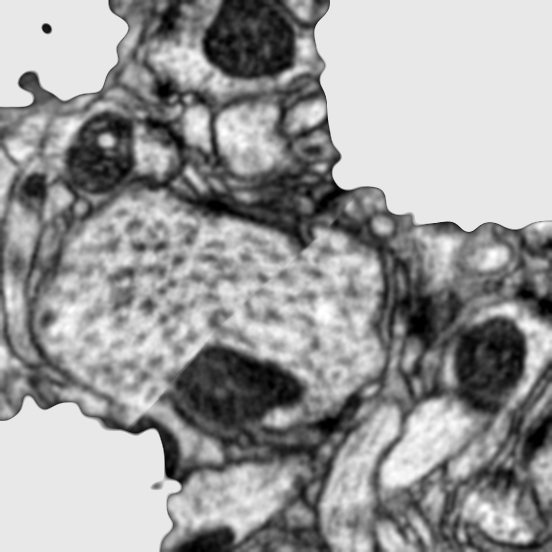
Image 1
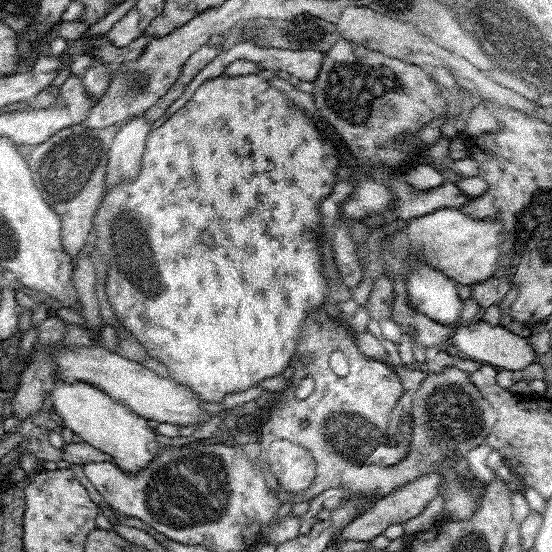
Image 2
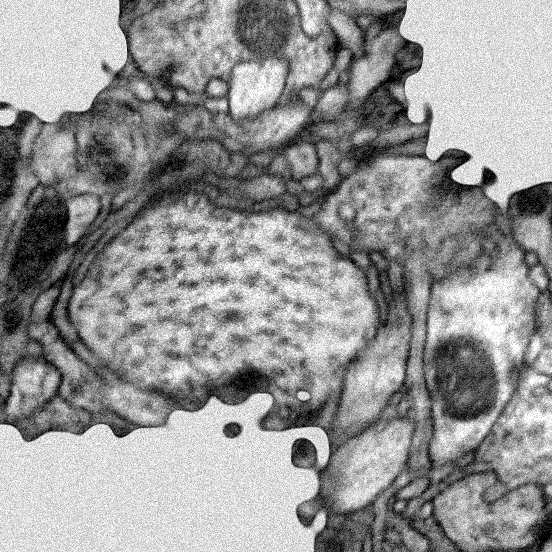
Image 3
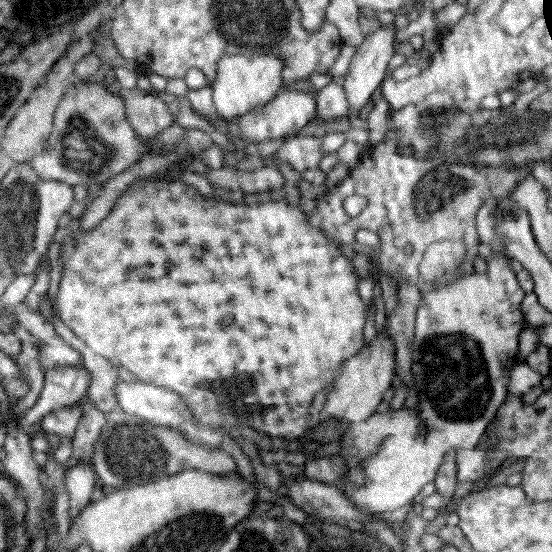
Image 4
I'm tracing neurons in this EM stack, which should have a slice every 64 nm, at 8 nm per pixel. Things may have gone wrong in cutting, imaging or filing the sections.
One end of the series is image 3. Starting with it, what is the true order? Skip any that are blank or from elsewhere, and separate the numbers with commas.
3, 4, 2, 1

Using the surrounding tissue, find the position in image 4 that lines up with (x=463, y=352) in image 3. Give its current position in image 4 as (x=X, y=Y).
(x=453, y=351)

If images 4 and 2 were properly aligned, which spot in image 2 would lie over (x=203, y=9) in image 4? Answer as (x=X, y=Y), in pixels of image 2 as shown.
(x=548, y=186)

